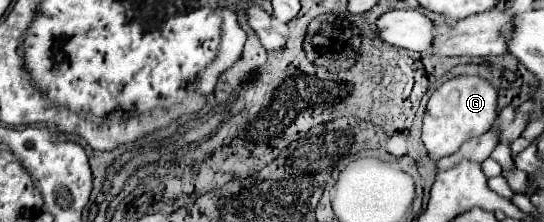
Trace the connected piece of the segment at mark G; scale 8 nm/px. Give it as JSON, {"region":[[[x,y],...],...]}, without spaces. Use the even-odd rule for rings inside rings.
{"region":[[[458,76],[444,82],[428,100],[428,110],[424,114],[422,142],[432,160],[450,156],[470,138],[488,132],[496,120],[496,88],[478,76]]]}

